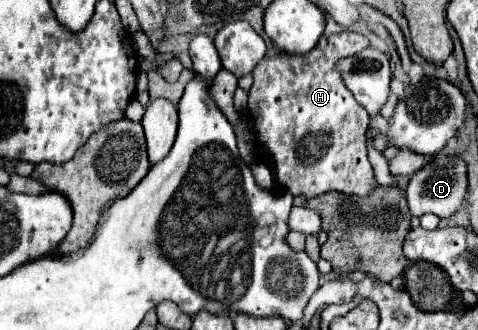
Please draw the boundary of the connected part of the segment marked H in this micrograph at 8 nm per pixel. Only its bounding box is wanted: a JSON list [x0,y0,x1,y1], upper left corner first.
[249,32,377,200]

